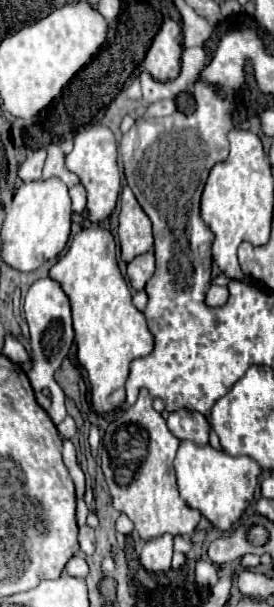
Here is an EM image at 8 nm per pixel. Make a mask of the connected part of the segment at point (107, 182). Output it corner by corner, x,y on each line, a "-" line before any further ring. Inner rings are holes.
93,124
79,130
73,138
73,150
65,158
67,170
79,176
81,184
87,190
87,210
91,222
105,220
117,204
117,196
121,192
121,174
117,168
117,142
113,132
103,124

